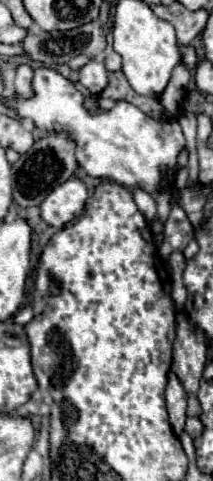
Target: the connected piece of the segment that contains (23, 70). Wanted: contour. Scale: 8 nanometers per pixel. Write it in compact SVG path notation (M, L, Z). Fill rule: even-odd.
M18 65L18 69L16 69L16 91L24 99L32 97L32 77L34 77L34 71L30 65Z

